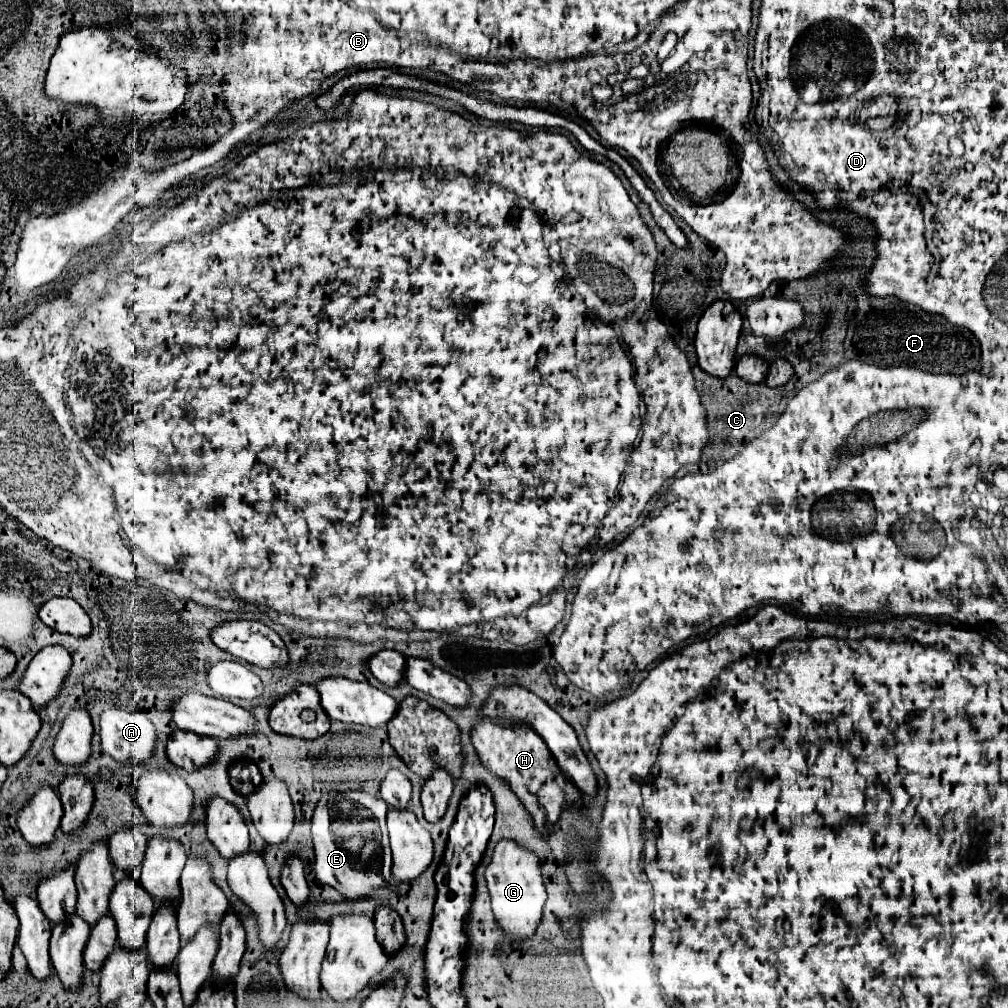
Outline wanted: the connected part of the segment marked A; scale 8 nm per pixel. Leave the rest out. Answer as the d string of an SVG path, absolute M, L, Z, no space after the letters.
M109 708L101 714L101 744L105 754L133 766L151 756L155 726L143 712Z

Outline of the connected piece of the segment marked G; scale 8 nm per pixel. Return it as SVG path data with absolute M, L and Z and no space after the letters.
M503 838L497 842L493 850L493 858L485 870L487 888L491 894L491 908L497 922L513 936L527 938L535 932L541 916L543 904L547 900L547 892L541 878L541 860L537 854L523 850L515 840Z

